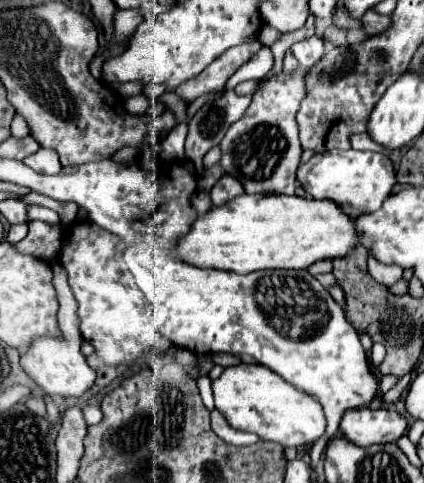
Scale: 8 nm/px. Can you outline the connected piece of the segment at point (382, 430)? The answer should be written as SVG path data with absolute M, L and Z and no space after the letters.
M346 410L340 420L340 430L358 446L396 442L408 428L406 416L396 410Z

